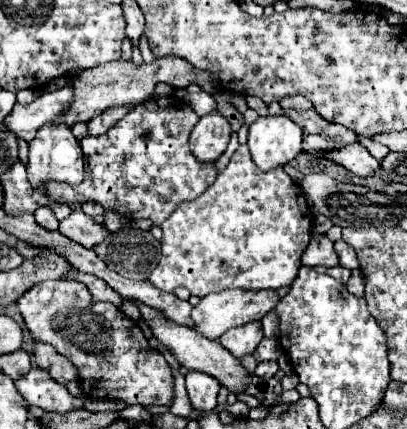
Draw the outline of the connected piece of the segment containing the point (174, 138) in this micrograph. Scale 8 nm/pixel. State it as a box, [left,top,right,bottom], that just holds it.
[47,96,217,226]

